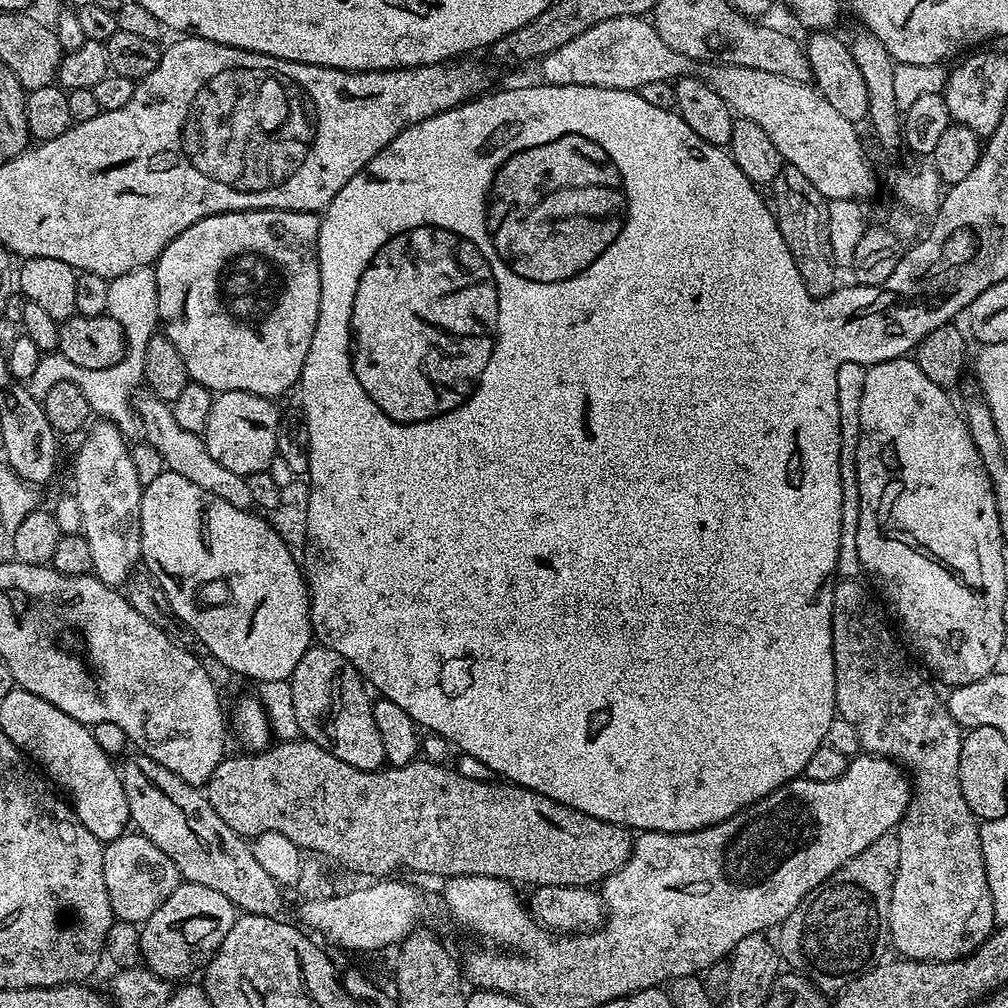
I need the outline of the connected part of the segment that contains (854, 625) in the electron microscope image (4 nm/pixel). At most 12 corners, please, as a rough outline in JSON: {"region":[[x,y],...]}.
{"region":[[861,581],[830,592],[836,711],[903,765],[886,932],[962,960],[997,927],[962,729]]}

